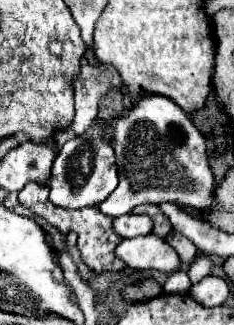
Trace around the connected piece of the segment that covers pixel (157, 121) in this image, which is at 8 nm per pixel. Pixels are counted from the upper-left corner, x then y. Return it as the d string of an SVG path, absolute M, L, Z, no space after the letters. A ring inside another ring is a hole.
M141 94L123 116L111 118L109 128L113 130L113 150L115 150L115 164L119 170L119 186L113 194L103 200L97 208L111 216L129 214L139 204L159 204L159 202L173 202L183 206L193 206L197 210L211 210L213 206L213 174L207 164L205 154L205 138L189 120L189 116L169 98L161 94ZM177 124L185 134L187 140L183 146L193 152L193 158L177 158L175 146L169 142L169 126Z

